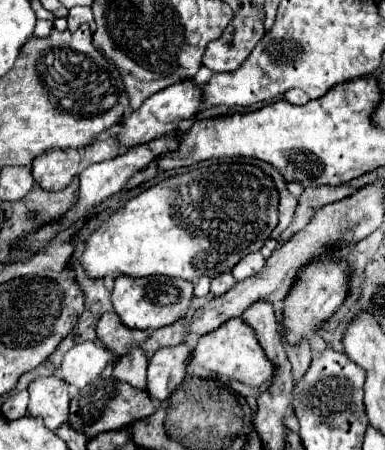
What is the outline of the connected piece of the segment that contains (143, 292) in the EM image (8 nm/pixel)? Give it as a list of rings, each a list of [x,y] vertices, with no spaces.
[[[117,276],[111,298],[115,312],[119,314],[121,322],[127,324],[127,328],[157,330],[185,316],[193,298],[193,284],[187,280],[177,280],[167,276],[151,276],[151,278],[147,276],[139,280],[131,280],[131,276]]]

